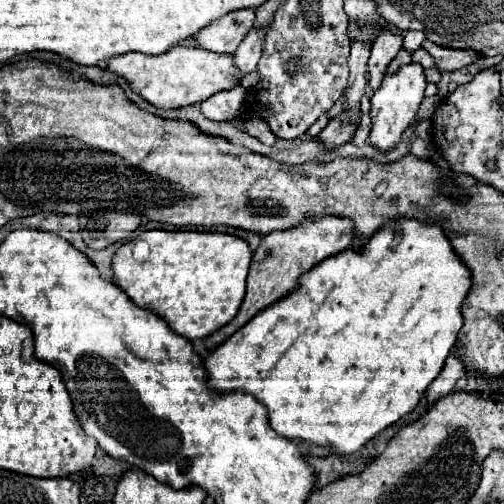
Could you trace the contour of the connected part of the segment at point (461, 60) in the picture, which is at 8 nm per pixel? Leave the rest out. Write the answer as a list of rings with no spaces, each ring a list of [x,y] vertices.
[[[425,40],[423,48],[435,58],[435,64],[441,68],[441,70],[461,70],[469,64],[473,64],[479,56],[473,52],[473,50],[453,50],[453,48],[443,48],[443,46],[437,46],[429,40]]]

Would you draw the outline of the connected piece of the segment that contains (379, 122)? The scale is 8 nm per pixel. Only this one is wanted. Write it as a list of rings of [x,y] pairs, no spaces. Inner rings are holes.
[[[415,62],[401,66],[395,74],[387,74],[383,78],[379,90],[371,98],[371,122],[373,122],[373,126],[371,126],[369,142],[377,150],[389,152],[399,144],[401,134],[411,126],[411,122],[419,110],[425,86],[427,86],[427,80],[423,74],[423,66],[415,64]]]

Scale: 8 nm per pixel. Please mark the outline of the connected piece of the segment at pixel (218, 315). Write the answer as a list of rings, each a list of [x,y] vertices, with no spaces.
[[[149,230],[123,244],[113,256],[115,284],[139,306],[161,316],[177,334],[187,340],[205,338],[227,324],[239,310],[245,296],[245,278],[251,264],[249,244],[231,234],[219,232],[169,232]]]

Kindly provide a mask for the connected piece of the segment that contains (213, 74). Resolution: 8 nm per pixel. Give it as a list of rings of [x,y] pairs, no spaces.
[[[175,46],[159,56],[127,52],[123,56],[109,58],[103,70],[115,74],[117,78],[123,78],[133,92],[137,92],[143,100],[147,100],[157,108],[181,108],[189,104],[199,104],[221,90],[235,88],[239,84],[251,88],[259,82],[257,72],[251,72],[247,76],[237,72],[237,68],[233,66],[233,56],[207,52],[203,48],[185,48],[185,46]]]

